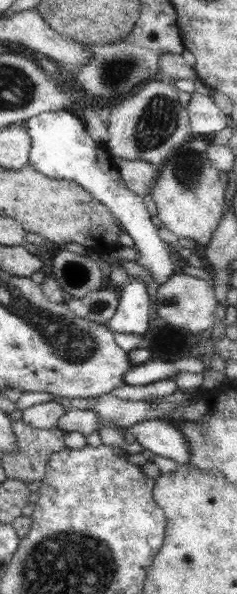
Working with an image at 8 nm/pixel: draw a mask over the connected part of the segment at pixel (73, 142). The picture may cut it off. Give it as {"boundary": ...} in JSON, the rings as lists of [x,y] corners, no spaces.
{"boundary":[[[57,110],[27,118],[23,125],[31,136],[28,165],[49,178],[75,181],[100,200],[118,220],[121,230],[133,238],[135,262],[151,274],[156,284],[167,282],[178,270],[171,261],[167,243],[157,235],[158,227],[151,221],[152,216],[148,213],[143,198],[127,188],[107,145],[93,141],[86,131],[84,119],[68,110]]]}

